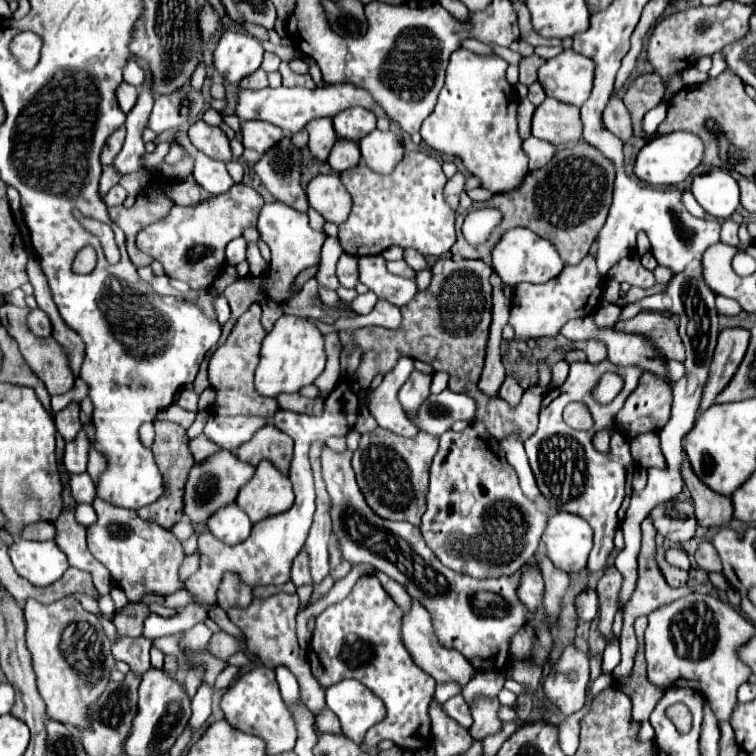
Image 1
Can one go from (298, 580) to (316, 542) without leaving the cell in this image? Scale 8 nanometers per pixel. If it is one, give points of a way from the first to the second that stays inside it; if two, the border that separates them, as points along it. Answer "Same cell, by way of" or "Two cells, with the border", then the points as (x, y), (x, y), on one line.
Two cells, with the border (303, 549), (308, 553), (308, 570), (310, 570), (312, 584)

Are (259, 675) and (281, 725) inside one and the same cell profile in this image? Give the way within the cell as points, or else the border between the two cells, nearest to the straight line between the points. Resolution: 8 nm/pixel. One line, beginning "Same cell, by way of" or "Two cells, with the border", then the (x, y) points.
Same cell, by way of (263, 691), (283, 720)

